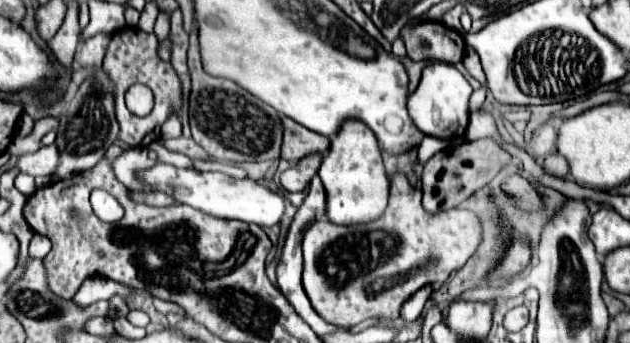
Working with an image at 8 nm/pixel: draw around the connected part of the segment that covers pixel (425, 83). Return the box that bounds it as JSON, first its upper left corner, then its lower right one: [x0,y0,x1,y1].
[407,60,469,140]

